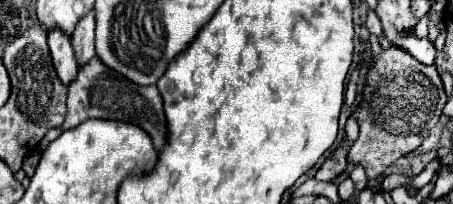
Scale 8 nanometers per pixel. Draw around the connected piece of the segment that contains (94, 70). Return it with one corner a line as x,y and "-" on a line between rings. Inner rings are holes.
93,57
85,67
81,67
77,79
69,85
67,109
69,111
67,111
65,123
59,129
55,129
55,135
51,135
51,139
57,137
61,131
73,129
81,121
109,119
109,121
125,121
125,123
133,123
133,125
141,127
143,131
149,133
149,137
157,149
161,149
165,145
167,123
165,123
165,113
163,113
163,99
161,99
157,87
155,85
135,87
123,75
117,75
109,67
105,67
101,63
101,59
97,59
97,57
-
131,111
133,111
133,119
131,119

